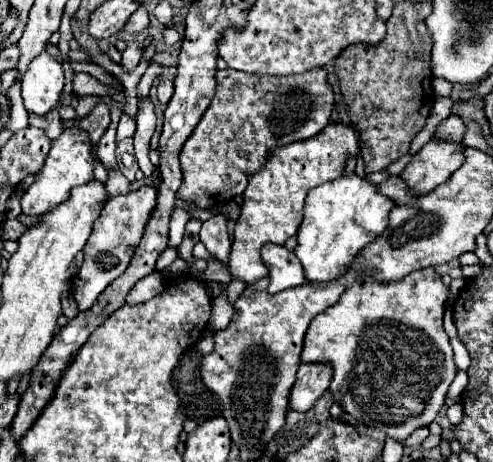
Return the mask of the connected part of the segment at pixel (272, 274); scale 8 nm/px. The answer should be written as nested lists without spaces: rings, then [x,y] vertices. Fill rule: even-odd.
[[[264,244],[260,250],[260,256],[264,266],[268,266],[270,294],[300,286],[304,282],[304,270],[292,250],[286,250],[284,246],[278,246],[278,244]]]

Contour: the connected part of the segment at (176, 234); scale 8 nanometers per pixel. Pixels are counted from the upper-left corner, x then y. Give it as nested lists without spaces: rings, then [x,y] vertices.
[[[175,207],[169,225],[169,242],[168,244],[172,247],[178,247],[183,240],[185,226],[190,220],[190,215],[187,210]]]

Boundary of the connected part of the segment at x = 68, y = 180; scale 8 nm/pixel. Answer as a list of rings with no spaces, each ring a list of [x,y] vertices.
[[[66,128],[56,140],[52,140],[50,154],[36,174],[36,182],[24,192],[22,196],[22,214],[26,216],[40,216],[68,200],[70,190],[80,184],[88,184],[94,180],[94,158],[92,158],[92,144],[90,136],[82,128]]]

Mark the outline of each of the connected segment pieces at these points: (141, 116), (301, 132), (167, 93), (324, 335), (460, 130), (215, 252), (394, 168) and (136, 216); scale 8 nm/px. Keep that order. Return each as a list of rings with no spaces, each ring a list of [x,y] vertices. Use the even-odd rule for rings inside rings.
[[[150,96],[142,98],[138,102],[138,114],[136,114],[136,132],[134,132],[134,154],[136,160],[140,164],[140,170],[146,172],[146,178],[154,172],[152,162],[148,160],[148,142],[154,134],[154,126],[156,126],[156,116],[154,116],[154,104],[150,100]]]
[[[230,68],[218,70],[216,74],[218,74],[218,84],[216,84],[216,94],[212,98],[212,104],[204,112],[202,120],[198,122],[198,126],[194,128],[192,136],[186,140],[180,152],[184,180],[180,190],[176,192],[180,200],[186,200],[194,204],[196,208],[212,208],[212,210],[228,202],[232,196],[238,196],[244,192],[246,176],[258,172],[264,166],[268,150],[290,144],[290,142],[312,138],[322,128],[326,128],[334,108],[334,94],[326,80],[324,68],[310,70],[300,76],[254,76],[254,74],[230,70]],[[318,86],[326,86],[326,92],[310,94],[312,88],[318,90]]]
[[[160,78],[160,80],[158,80],[158,100],[162,102],[162,104],[168,104],[170,98],[172,98],[172,92],[174,92],[172,82]]]
[[[434,268],[414,270],[400,282],[378,282],[372,276],[356,280],[340,300],[320,312],[304,336],[302,362],[330,362],[334,366],[334,400],[358,422],[374,422],[386,436],[402,442],[416,428],[428,426],[444,406],[448,386],[456,376],[452,346],[442,328],[448,286]]]
[[[448,116],[446,120],[442,120],[436,128],[434,138],[436,140],[450,140],[450,142],[462,142],[466,134],[466,126],[462,124],[462,120],[458,116]]]
[[[222,214],[212,216],[210,220],[206,220],[202,224],[200,230],[200,242],[206,246],[206,250],[210,252],[212,258],[216,258],[220,264],[228,266],[230,260],[230,238],[226,232],[226,218]]]
[[[406,154],[402,157],[400,157],[398,160],[394,161],[386,170],[389,174],[389,177],[394,176],[394,175],[400,175],[402,170],[406,167],[408,162],[412,160],[413,155],[411,154]]]
[[[142,186],[138,192],[128,192],[124,196],[110,198],[104,204],[102,216],[96,218],[92,234],[84,246],[84,262],[80,266],[80,272],[72,280],[72,294],[78,304],[78,310],[88,310],[96,302],[100,292],[104,292],[104,288],[126,270],[136,246],[140,244],[144,226],[154,204],[156,190],[152,186]]]

